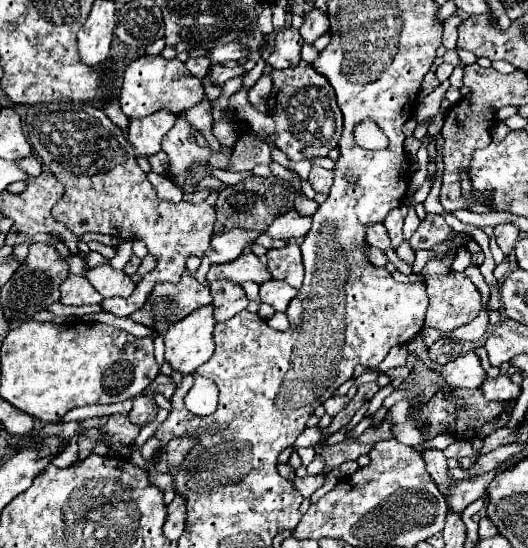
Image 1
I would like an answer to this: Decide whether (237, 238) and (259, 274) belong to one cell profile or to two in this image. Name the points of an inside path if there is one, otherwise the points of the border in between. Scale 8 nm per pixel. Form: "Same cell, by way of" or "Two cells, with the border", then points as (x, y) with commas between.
Two cells, with the border (212, 264), (229, 263), (230, 261), (234, 261), (234, 259), (237, 259), (243, 253)

